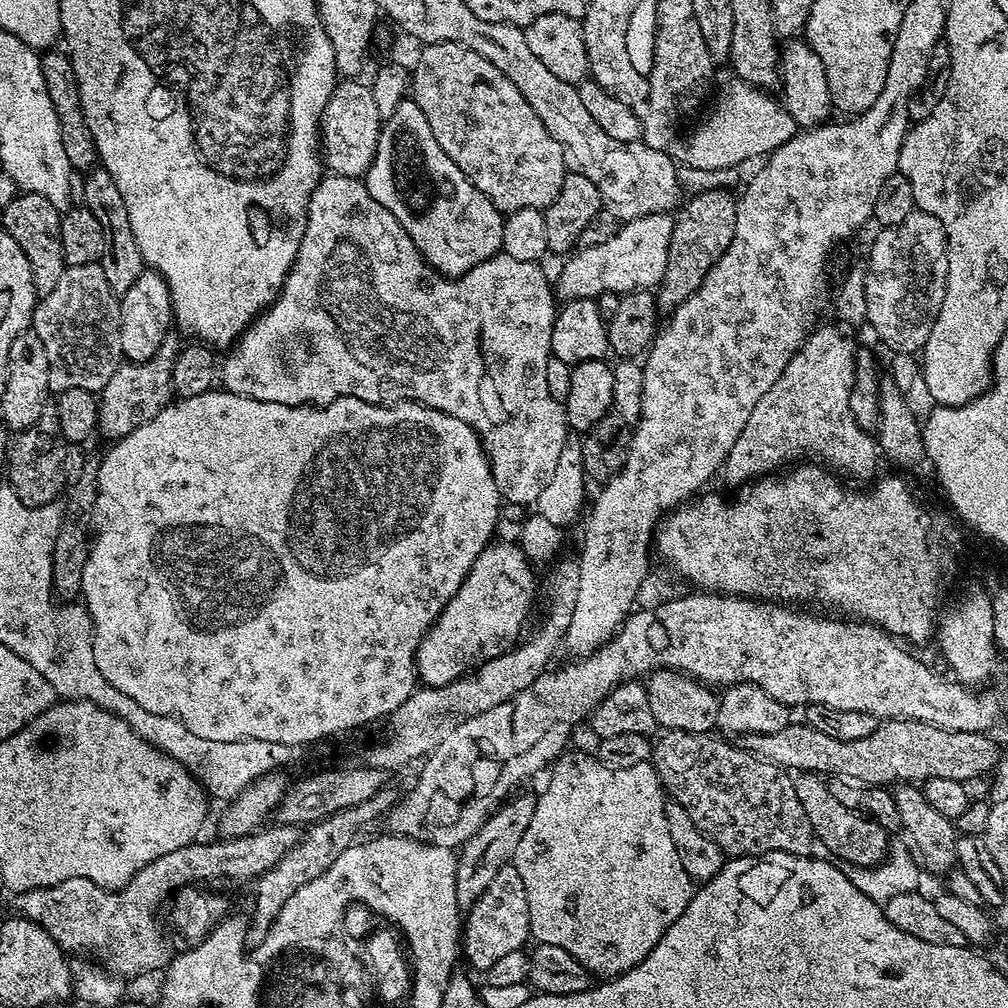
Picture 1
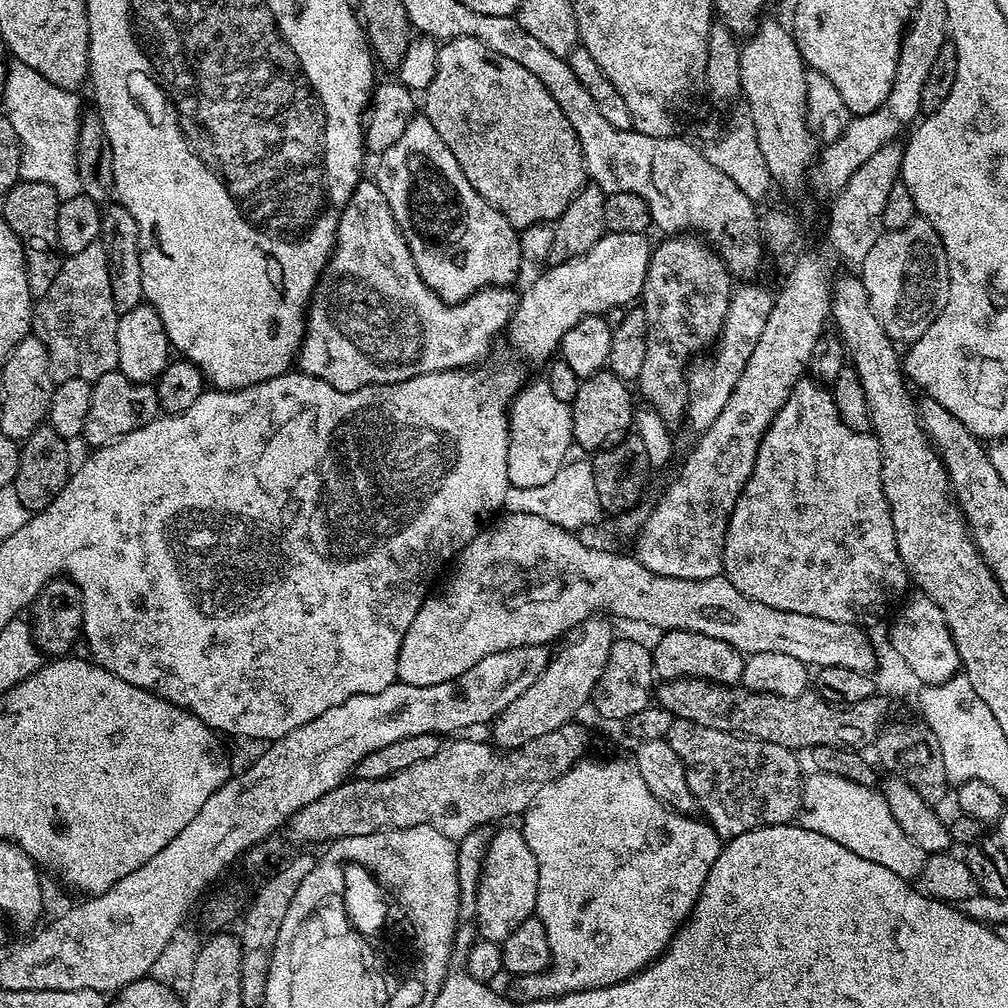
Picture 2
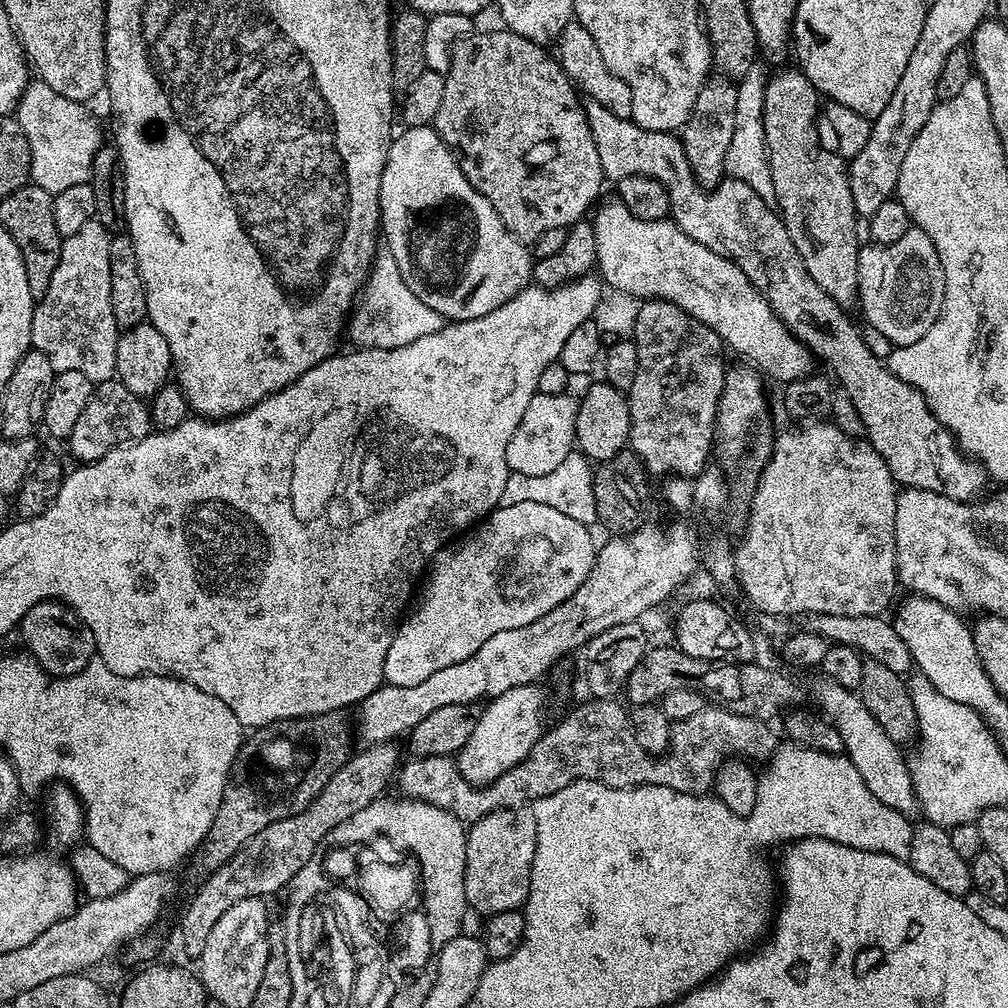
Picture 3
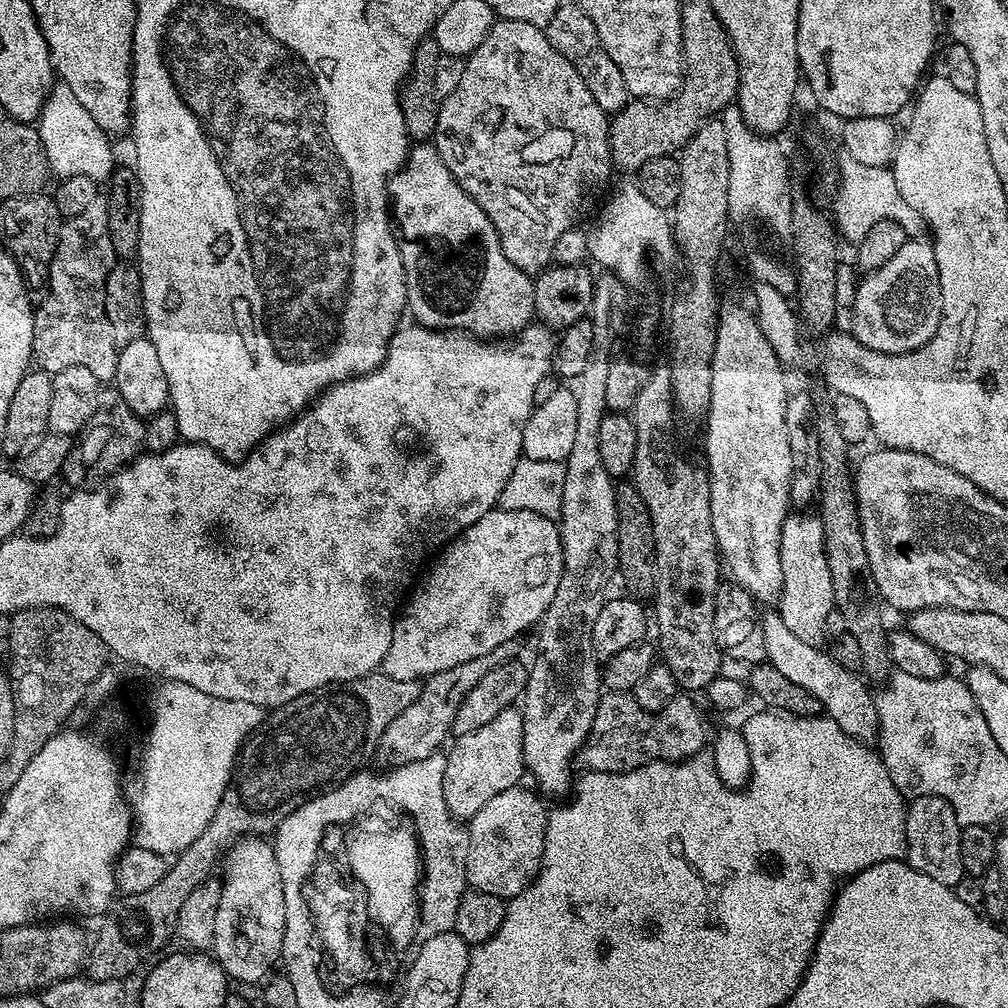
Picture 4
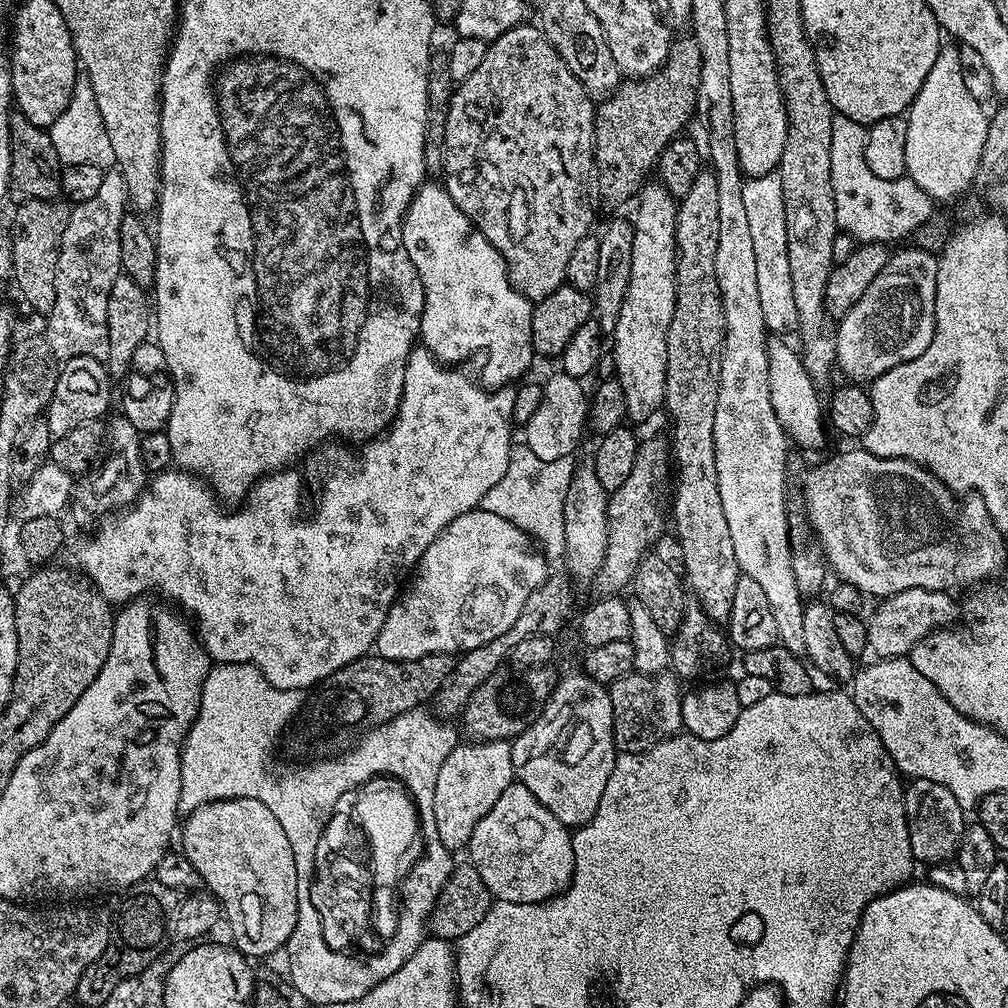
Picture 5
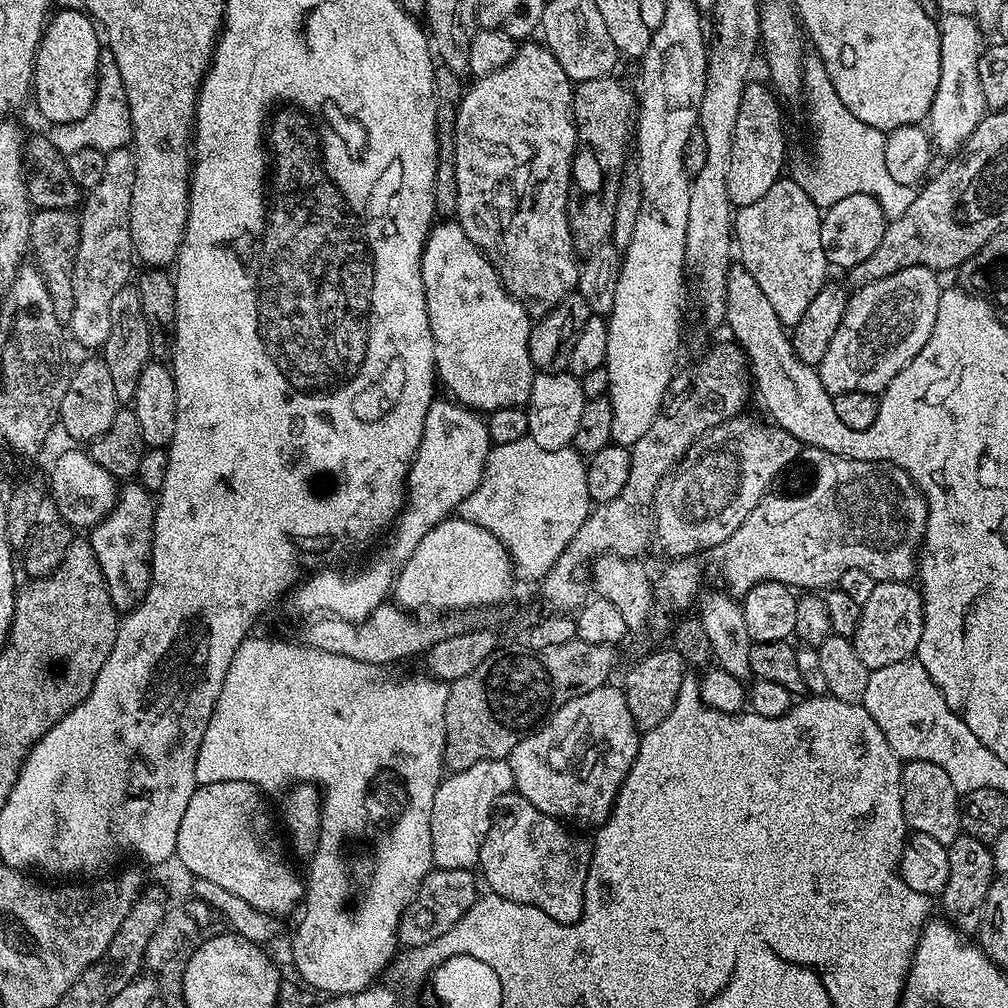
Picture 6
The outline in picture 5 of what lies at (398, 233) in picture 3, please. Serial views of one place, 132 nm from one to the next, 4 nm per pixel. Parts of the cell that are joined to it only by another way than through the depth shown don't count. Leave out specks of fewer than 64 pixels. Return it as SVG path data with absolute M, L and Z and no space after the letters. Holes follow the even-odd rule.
M425 182L412 195L410 206L402 213L398 235L424 291L419 334L423 347L445 366L460 366L463 365L463 360L468 360L471 356L481 356L484 361L480 364L478 380L489 390L515 385L521 379L519 376L531 366L532 360L534 361L534 304L516 291L508 281L508 267L502 254L498 254L498 250L490 246L488 239L472 224L472 219L462 214L462 210L458 210L454 198L450 198L448 189L440 182Z

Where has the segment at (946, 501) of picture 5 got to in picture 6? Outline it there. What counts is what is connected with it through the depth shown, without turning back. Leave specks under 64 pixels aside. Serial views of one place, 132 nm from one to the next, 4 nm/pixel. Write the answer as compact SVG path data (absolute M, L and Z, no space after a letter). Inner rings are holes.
M805 447L802 456L803 459L808 459L812 464L820 464L820 477L813 482L812 489L809 492L802 493L801 496L775 496L775 494L763 496L758 502L758 506L754 506L754 510L750 510L748 517L736 527L734 534L730 534L730 538L726 542L722 542L711 549L710 556L716 559L716 568L720 571L721 578L729 584L727 587L732 596L736 598L744 597L755 584L763 580L782 582L793 590L824 590L840 581L842 574L846 574L846 570L866 570L866 574L873 576L877 582L881 580L911 581L918 572L918 557L920 546L924 543L928 503L925 502L924 495L920 493L916 483L909 478L908 472L893 464L851 460L845 456L835 456L821 448Z

